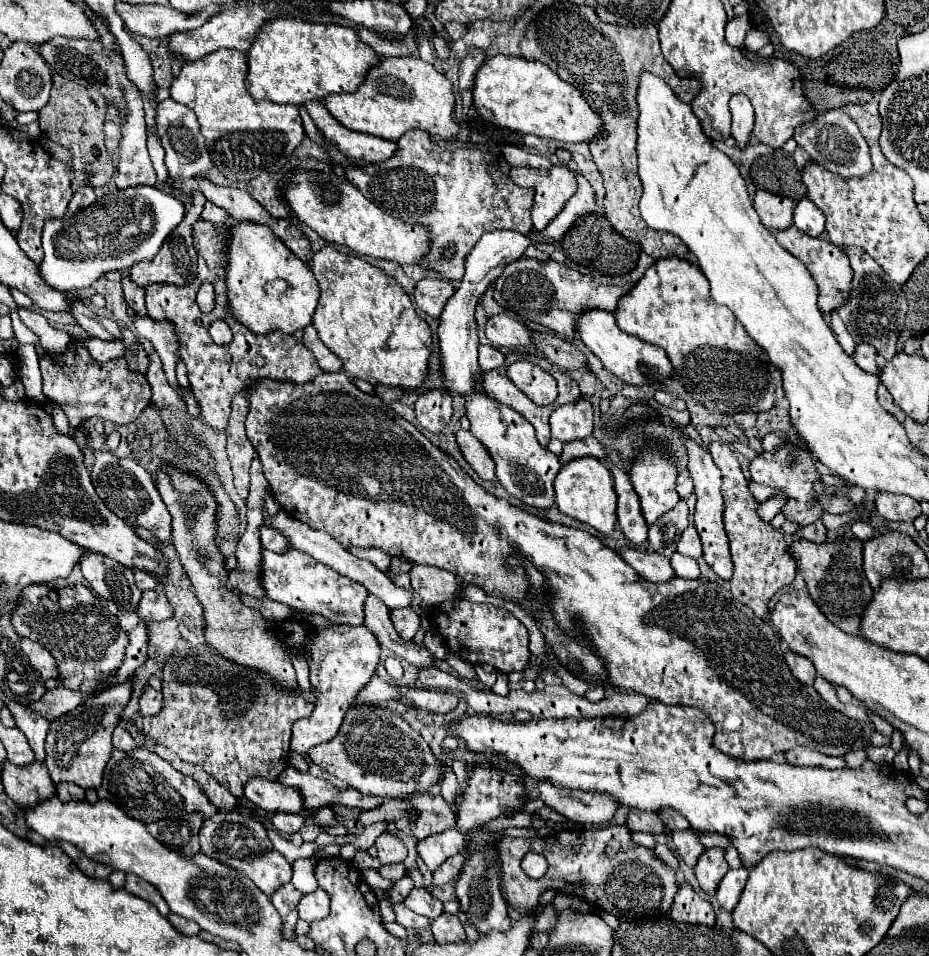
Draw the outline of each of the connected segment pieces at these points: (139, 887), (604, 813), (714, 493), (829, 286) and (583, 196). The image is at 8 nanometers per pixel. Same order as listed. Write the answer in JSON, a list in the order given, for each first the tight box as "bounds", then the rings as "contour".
[{"bounds":[124,875,170,917],"contour":[[[126,875],[126,885],[124,885],[124,889],[126,889],[128,893],[132,893],[132,895],[136,895],[136,897],[148,901],[148,903],[152,903],[152,905],[158,909],[160,915],[166,917],[166,915],[170,913],[168,905],[164,903],[164,897],[156,891],[156,887],[152,887],[148,881],[140,879],[138,875]]]},{"bounds":[538,783,620,825],"contour":[[[538,783],[540,799],[562,813],[572,823],[602,825],[612,823],[620,807],[612,795],[592,795],[588,791],[560,791],[552,783]]]},{"bounds":[684,437,734,581],"contour":[[[684,437],[684,445],[688,449],[688,467],[686,469],[694,481],[696,497],[698,497],[696,509],[694,509],[694,525],[698,529],[698,535],[704,545],[704,559],[724,581],[728,581],[732,577],[734,565],[732,565],[732,557],[730,557],[730,549],[728,549],[726,531],[722,525],[722,507],[724,507],[724,499],[720,495],[722,477],[720,477],[720,471],[716,471],[716,465],[704,447],[696,445],[696,441],[692,437]]]},{"bounds":[772,225,852,313],"contour":[[[794,225],[786,231],[772,231],[774,237],[780,241],[780,245],[792,253],[796,259],[800,259],[810,275],[814,277],[820,295],[818,295],[818,307],[822,313],[830,313],[834,309],[840,309],[848,299],[850,299],[850,289],[852,289],[852,267],[848,263],[846,253],[840,247],[834,247],[834,243],[826,239],[816,239],[810,235],[802,235]]]},{"bounds":[540,169,602,243],"contour":[[[572,169],[572,173],[576,175],[576,181],[578,181],[576,195],[572,195],[572,199],[568,199],[568,203],[564,205],[560,215],[556,215],[556,219],[552,219],[552,223],[540,233],[542,237],[546,237],[552,243],[558,243],[564,237],[564,233],[574,225],[574,221],[578,217],[582,217],[586,213],[602,213],[594,203],[592,185],[576,169]]]}]

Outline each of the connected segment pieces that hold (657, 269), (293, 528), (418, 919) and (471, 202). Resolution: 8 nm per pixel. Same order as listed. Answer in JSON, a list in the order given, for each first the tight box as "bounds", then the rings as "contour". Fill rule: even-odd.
[{"bounds":[616,259,784,415],"contour":[[[658,259],[652,267],[648,267],[634,289],[620,299],[616,323],[622,331],[662,347],[674,365],[674,377],[684,383],[690,393],[698,395],[700,401],[712,411],[728,415],[736,411],[768,411],[778,399],[784,397],[780,371],[776,371],[776,367],[772,367],[768,361],[766,367],[770,373],[760,371],[760,347],[750,339],[746,329],[738,323],[728,307],[716,305],[716,301],[710,297],[710,287],[702,271],[686,259]]]},{"bounds":[272,511,414,609],"contour":[[[280,511],[276,517],[272,517],[272,527],[278,529],[278,531],[288,539],[288,543],[290,543],[294,549],[304,551],[304,553],[308,553],[310,557],[314,557],[316,561],[320,561],[320,563],[324,563],[324,565],[328,565],[328,567],[340,571],[342,575],[346,575],[346,577],[350,577],[350,579],[354,579],[354,581],[358,581],[358,583],[362,583],[372,595],[376,595],[378,599],[382,599],[382,601],[386,603],[386,607],[390,607],[390,609],[400,609],[400,607],[410,607],[410,605],[412,605],[412,599],[414,599],[412,593],[408,593],[408,591],[396,587],[396,585],[394,585],[380,569],[376,569],[370,561],[360,559],[360,557],[354,557],[352,553],[348,553],[344,547],[340,547],[340,543],[336,543],[336,539],[332,539],[332,535],[328,535],[328,533],[324,533],[324,531],[316,531],[316,529],[312,529],[312,527],[308,527],[308,525],[296,521],[296,519],[292,519],[292,517],[290,517],[288,513],[284,513],[284,511]]]},{"bounds":[394,905,430,931],"contour":[[[394,905],[394,913],[396,913],[396,921],[398,921],[400,925],[404,925],[406,929],[422,931],[422,929],[428,929],[428,927],[430,927],[430,919],[428,919],[428,917],[416,915],[416,913],[412,913],[410,909],[406,909],[404,905]]]},{"bounds":[346,131,532,281],"contour":[[[408,131],[398,139],[398,149],[384,163],[346,167],[346,179],[358,187],[372,203],[404,223],[422,225],[430,233],[430,251],[420,261],[422,269],[438,271],[448,281],[464,277],[464,259],[476,241],[494,229],[512,229],[528,235],[532,231],[532,189],[518,187],[508,173],[500,171],[496,159],[478,149],[458,149],[450,153],[430,141],[424,131]],[[456,245],[452,261],[442,261],[440,251]]]}]

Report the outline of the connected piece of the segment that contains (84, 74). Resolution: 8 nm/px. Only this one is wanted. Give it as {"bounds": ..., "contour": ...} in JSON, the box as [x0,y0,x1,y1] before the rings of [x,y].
{"bounds":[38,37,156,189],"contour":[[[58,37],[58,39],[52,39],[44,45],[38,47],[40,55],[46,59],[46,63],[52,67],[52,71],[64,75],[66,79],[70,81],[76,81],[78,85],[84,85],[84,87],[96,87],[104,97],[106,101],[110,101],[116,109],[118,109],[118,115],[120,119],[124,119],[122,123],[122,137],[120,137],[120,161],[118,161],[118,173],[114,177],[114,183],[118,189],[126,189],[126,187],[134,187],[134,185],[156,185],[156,171],[152,167],[152,161],[148,157],[148,149],[146,149],[146,121],[144,121],[144,107],[142,107],[142,95],[138,91],[138,87],[128,79],[126,75],[126,69],[124,69],[124,59],[122,55],[118,53],[112,53],[108,49],[104,49],[100,43],[96,41],[78,41],[78,39],[64,39],[64,37]]]}

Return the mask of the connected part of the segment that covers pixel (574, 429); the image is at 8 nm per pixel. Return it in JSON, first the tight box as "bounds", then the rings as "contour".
{"bounds":[550,401,592,441],"contour":[[[576,401],[562,407],[550,415],[552,437],[560,441],[586,439],[592,433],[592,405],[588,401]]]}

